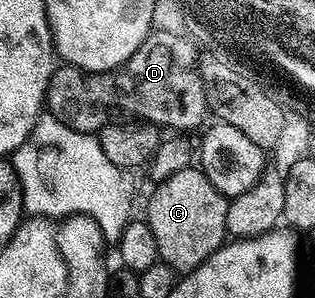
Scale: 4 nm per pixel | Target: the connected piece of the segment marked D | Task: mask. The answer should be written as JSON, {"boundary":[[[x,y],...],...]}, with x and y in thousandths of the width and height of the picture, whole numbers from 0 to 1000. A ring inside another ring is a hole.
{"boundary":[[[492,97],[448,158],[410,185],[400,211],[365,232],[276,245],[238,218],[190,215],[168,265],[156,265],[146,376],[232,440],[292,453],[368,399],[400,396],[390,393],[400,379],[416,389],[406,396],[451,399],[495,426],[533,419],[543,440],[606,433],[619,403],[644,406],[657,386],[663,393],[663,329],[657,289],[638,279],[638,188],[603,138],[606,124],[581,111],[543,114]],[[590,299],[619,299],[619,326],[597,332],[597,356],[568,352]]]}

